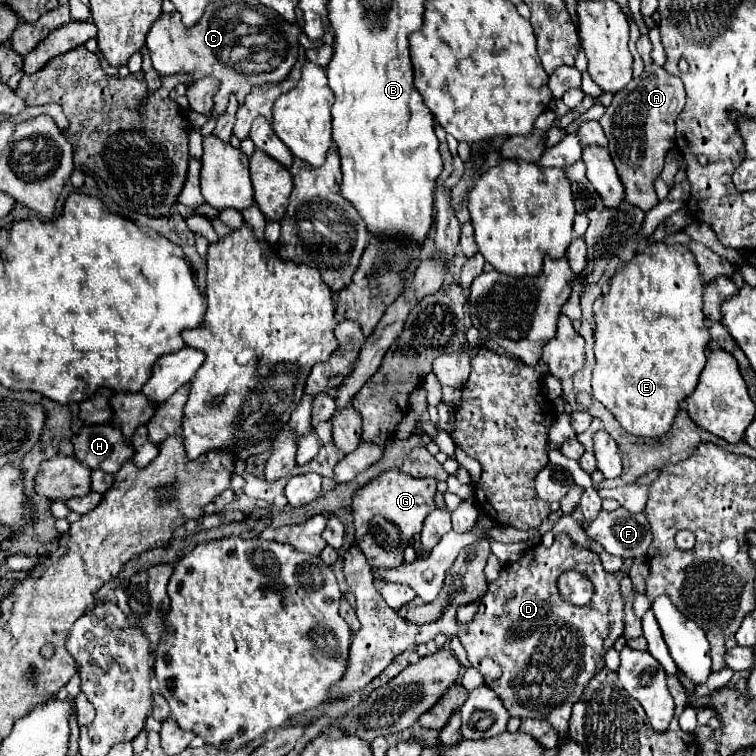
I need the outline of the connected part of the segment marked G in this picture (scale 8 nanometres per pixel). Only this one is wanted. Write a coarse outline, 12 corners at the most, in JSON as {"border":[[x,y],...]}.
{"border":[[388,470],[352,498],[370,566],[398,568],[436,480]]}

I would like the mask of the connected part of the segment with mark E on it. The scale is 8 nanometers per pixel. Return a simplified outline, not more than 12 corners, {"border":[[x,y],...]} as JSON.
{"border":[[682,244],[618,268],[596,318],[594,398],[666,436],[710,342]]}

